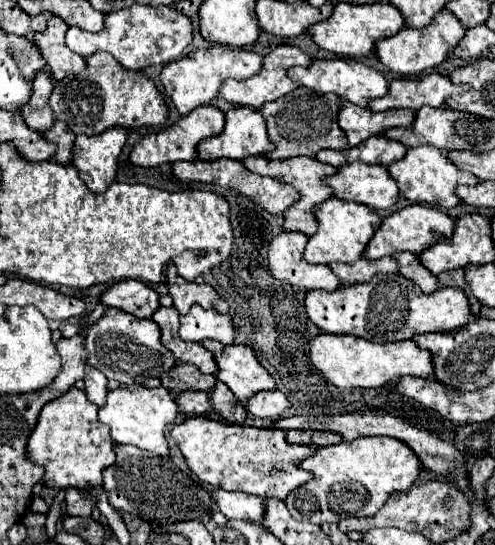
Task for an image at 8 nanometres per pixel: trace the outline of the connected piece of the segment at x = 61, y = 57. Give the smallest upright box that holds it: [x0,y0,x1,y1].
[31,17,87,81]

